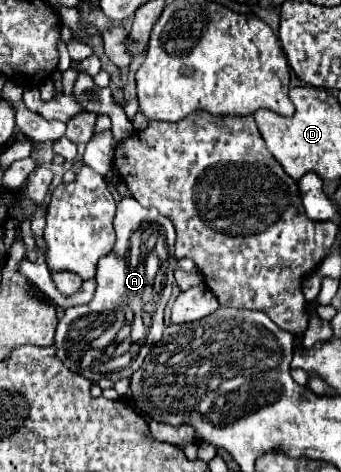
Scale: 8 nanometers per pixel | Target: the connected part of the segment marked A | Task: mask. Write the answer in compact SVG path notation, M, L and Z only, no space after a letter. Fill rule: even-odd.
M124 197L118 203L114 229L116 245L98 261L96 293L92 301L66 309L54 335L54 345L58 349L56 357L70 371L84 375L90 381L102 377L118 381L130 377L140 367L152 349L152 343L158 343L162 337L164 307L174 285L172 245L176 233L170 219L162 217L156 209L142 207L134 197ZM112 325L120 329L114 331L110 343L100 343L100 335L110 335L112 331L108 329Z

